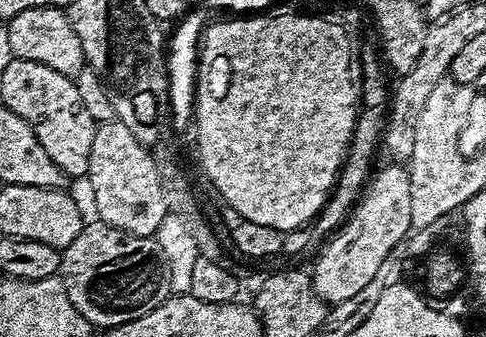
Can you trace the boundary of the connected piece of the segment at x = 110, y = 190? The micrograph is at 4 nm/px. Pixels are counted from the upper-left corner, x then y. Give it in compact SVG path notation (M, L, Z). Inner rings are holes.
M102 122L97 125L90 155L90 192L94 195L97 219L113 228L137 236L154 236L168 213L158 168L151 149L134 137L132 130L120 122Z

